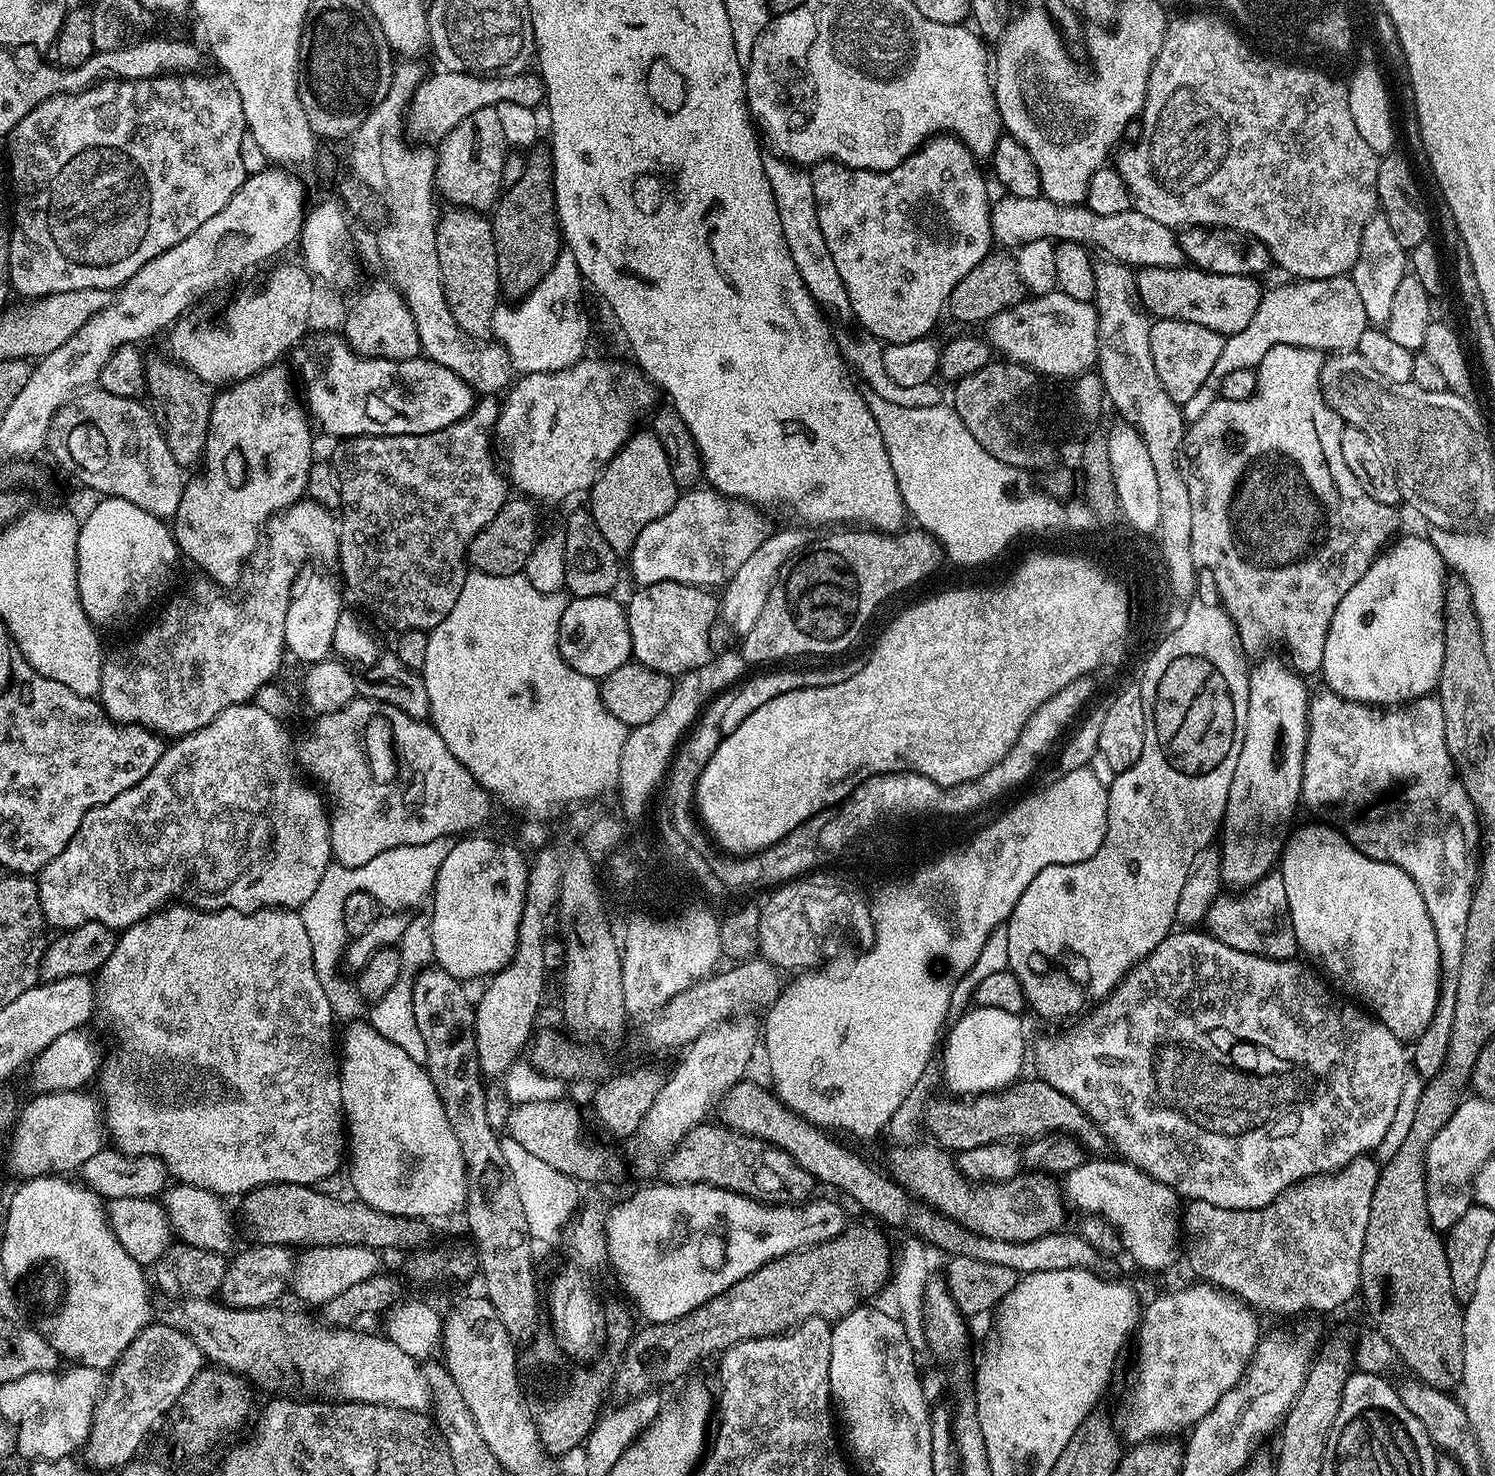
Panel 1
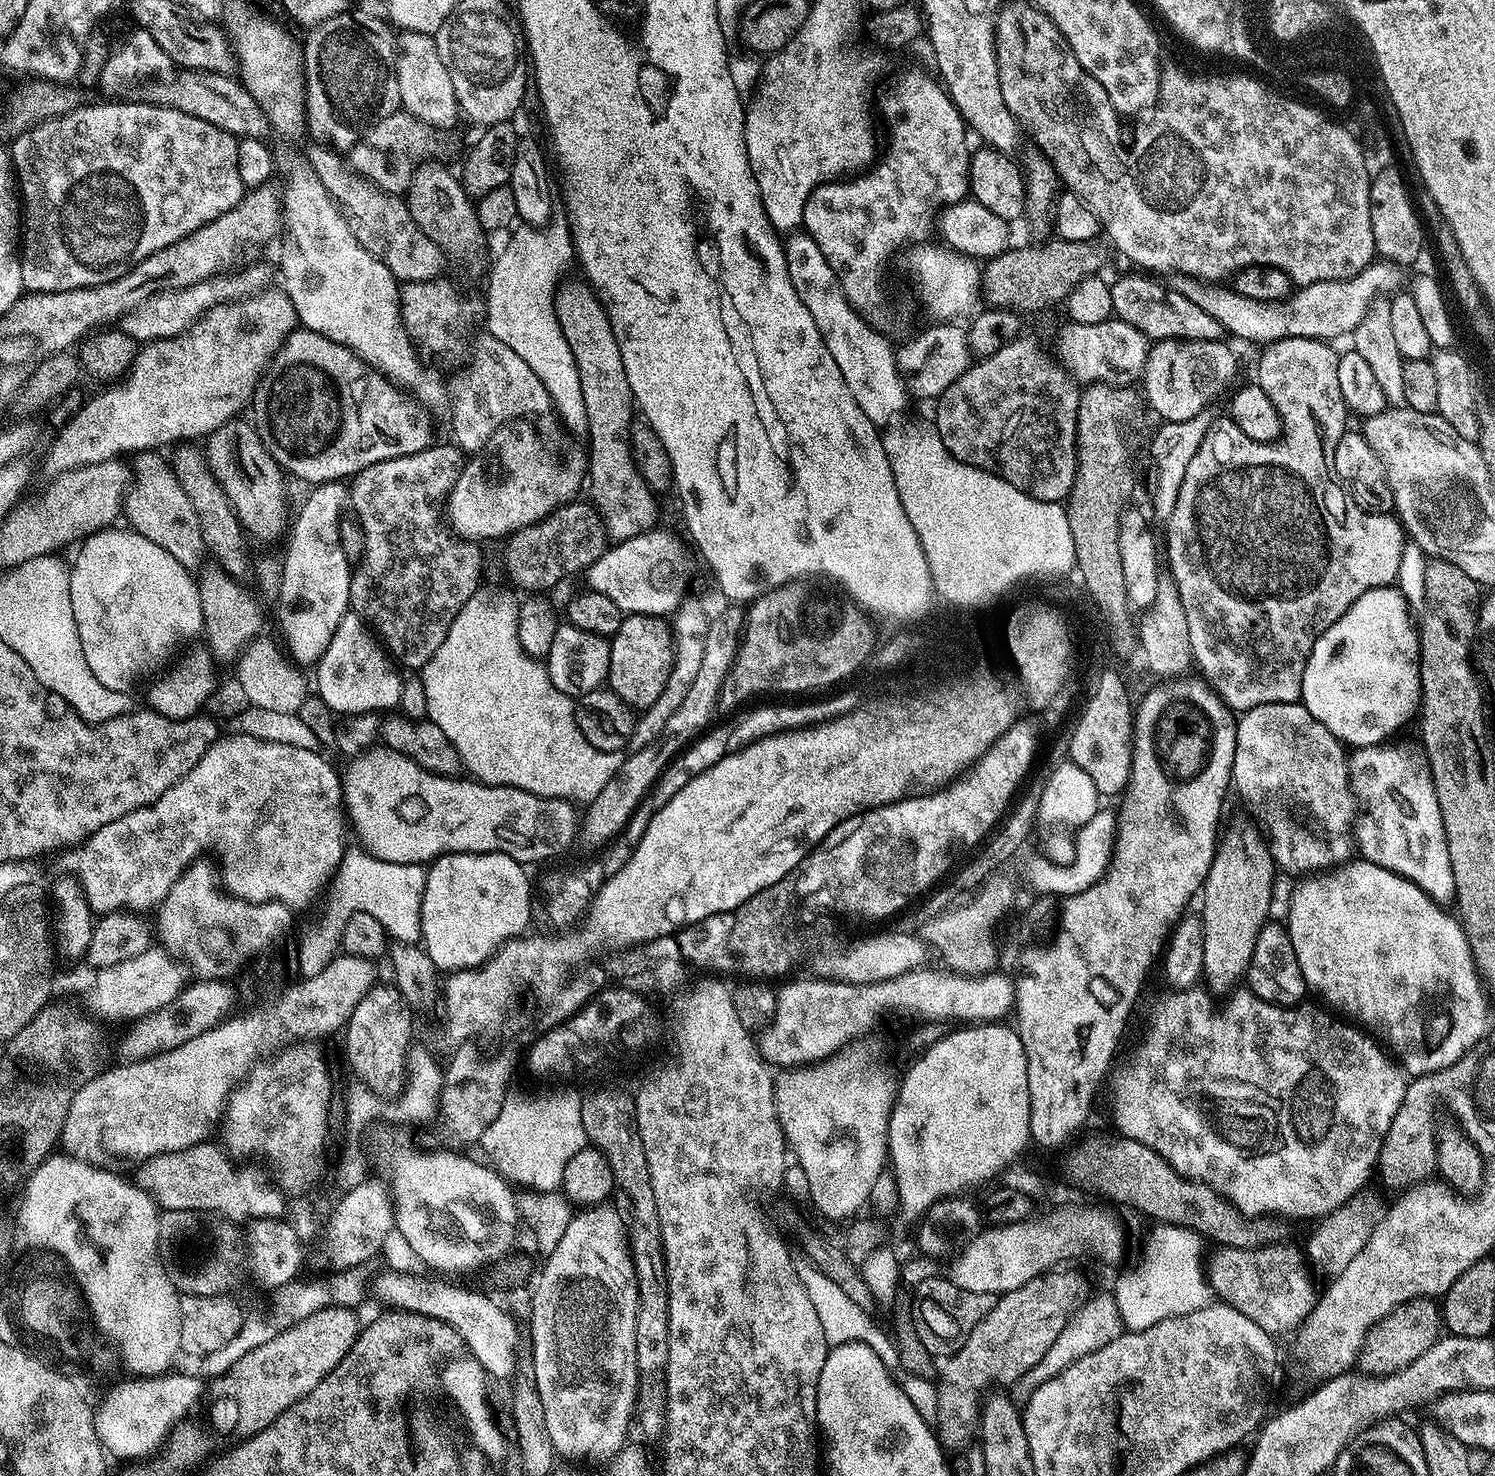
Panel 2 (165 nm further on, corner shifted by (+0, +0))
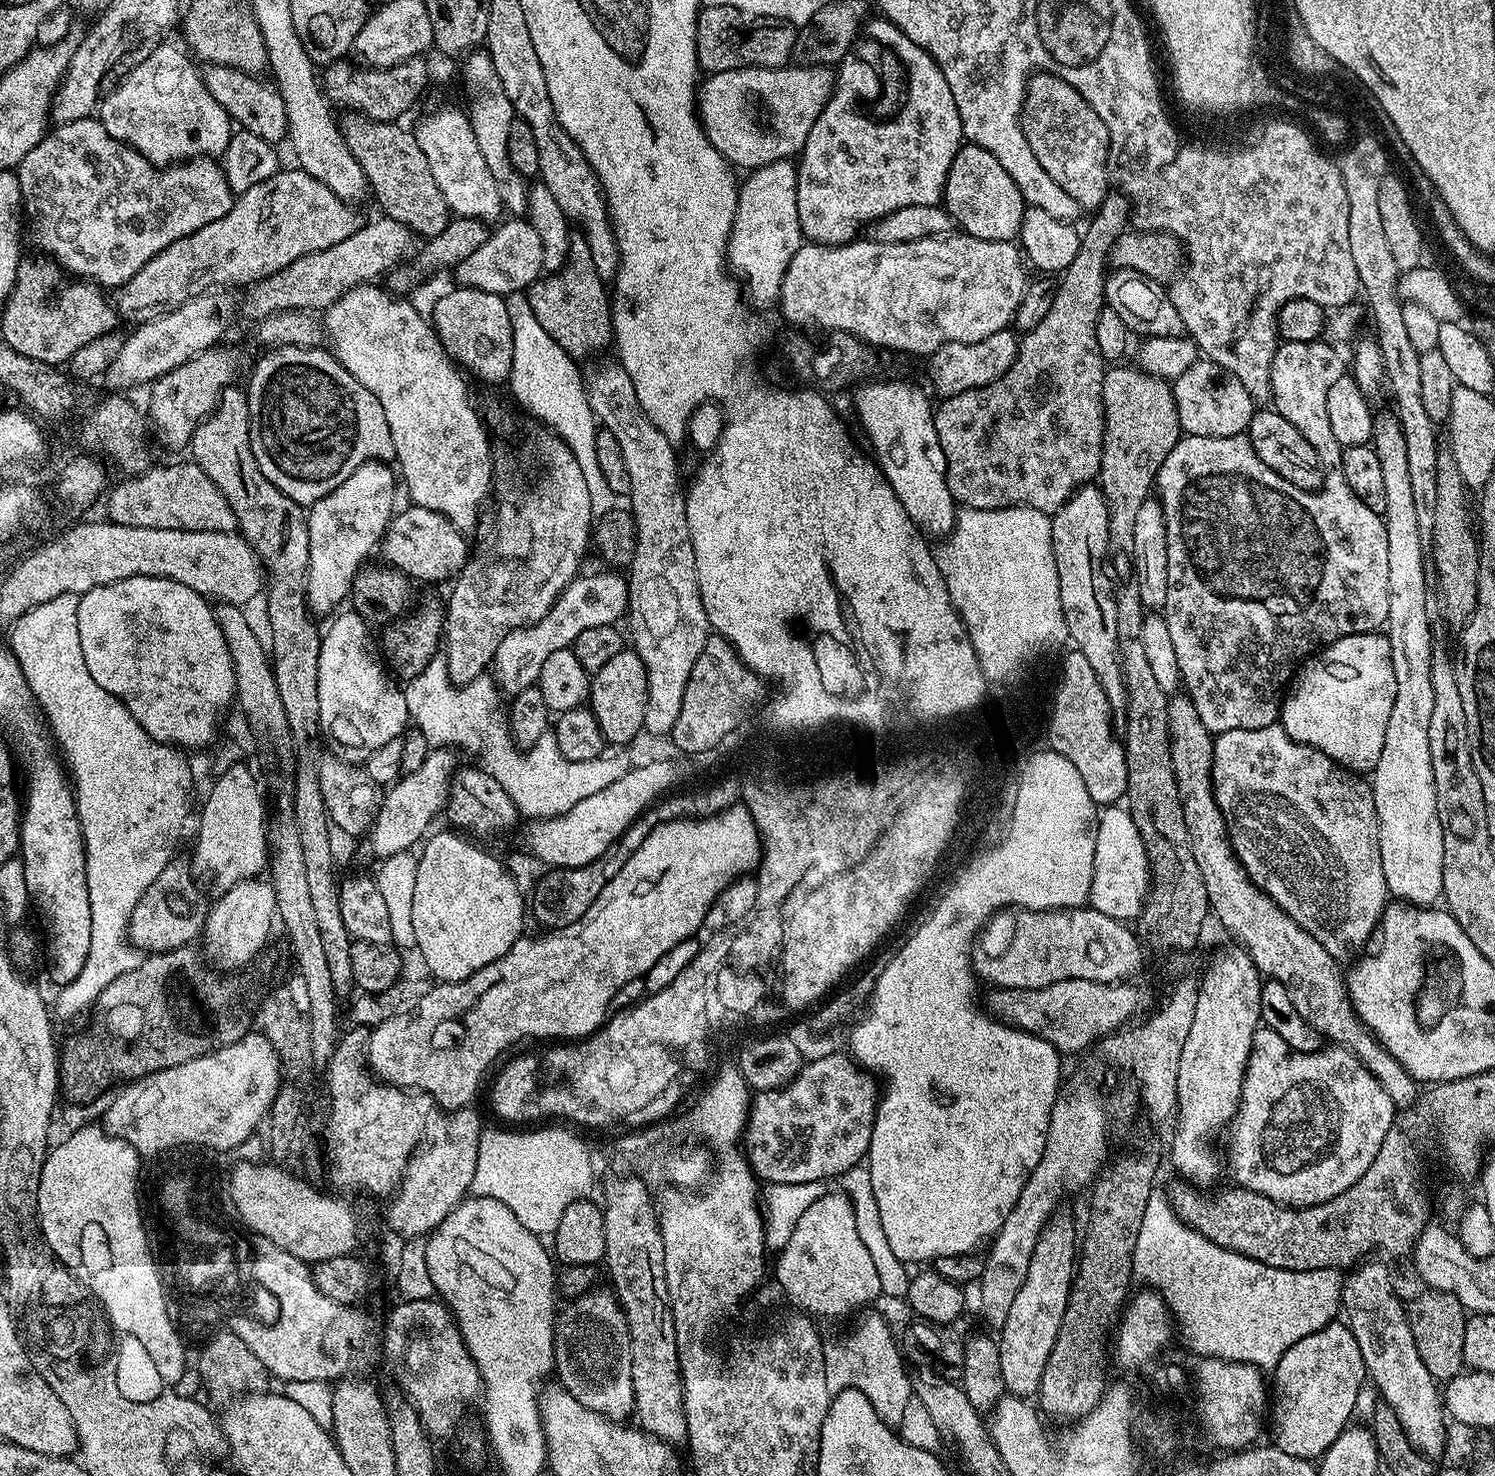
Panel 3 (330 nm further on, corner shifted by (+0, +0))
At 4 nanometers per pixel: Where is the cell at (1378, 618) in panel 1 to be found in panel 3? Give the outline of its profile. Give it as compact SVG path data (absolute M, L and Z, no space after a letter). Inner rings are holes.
M1363 632L1347 636L1326 645L1297 667L1287 685L1278 723L1292 740L1317 748L1349 772L1371 774L1382 758L1395 693L1387 635Z

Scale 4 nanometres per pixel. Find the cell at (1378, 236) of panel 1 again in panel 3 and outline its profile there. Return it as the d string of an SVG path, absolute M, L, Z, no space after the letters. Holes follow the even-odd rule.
M1395 415L1375 417L1370 444L1376 449L1378 462L1382 462L1382 478L1386 485L1386 510L1382 514L1386 526L1386 546L1390 546L1388 587L1390 610L1386 635L1390 642L1390 658L1394 662L1396 683L1394 710L1390 710L1390 722L1386 725L1386 742L1382 746L1382 758L1378 758L1376 771L1370 776L1380 827L1382 874L1389 893L1397 901L1413 906L1432 906L1441 899L1444 887L1442 886L1442 822L1438 822L1438 802L1434 798L1434 766L1430 762L1430 713L1434 710L1434 688L1430 686L1430 666L1434 637L1432 637L1432 620L1428 617L1430 574L1426 569L1426 541L1418 530L1418 510L1414 510L1414 494L1410 494L1410 470L1406 470L1406 438L1400 431L1400 421Z

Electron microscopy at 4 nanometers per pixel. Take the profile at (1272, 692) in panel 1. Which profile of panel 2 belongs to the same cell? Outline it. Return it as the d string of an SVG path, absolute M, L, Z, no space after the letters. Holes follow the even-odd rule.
M1251 831L1240 832L1226 846L1217 847L1216 856L1212 860L1202 889L1202 897L1204 896L1202 921L1205 938L1205 953L1203 955L1205 964L1202 980L1216 994L1228 991L1231 993L1237 987L1235 984L1247 977L1248 970L1252 967L1258 934L1269 919L1268 911L1272 908L1272 879L1278 876L1276 861L1270 854L1265 837L1259 831Z

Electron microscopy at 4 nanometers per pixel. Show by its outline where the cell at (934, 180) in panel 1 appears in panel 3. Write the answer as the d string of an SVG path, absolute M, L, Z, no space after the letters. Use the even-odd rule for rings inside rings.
M887 18L879 19L869 19L863 25L862 32L864 37L857 39L850 54L839 61L838 73L834 78L832 97L826 102L822 114L818 114L818 122L814 122L814 126L804 143L804 150L798 156L796 170L798 218L800 219L800 229L804 231L804 240L814 244L823 244L825 246L851 244L853 240L857 239L859 232L856 231L863 224L868 224L867 226L875 225L876 221L888 216L891 212L897 212L902 206L940 204L944 195L946 178L950 174L950 166L954 162L958 150L962 147L964 131L958 114L958 106L954 106L954 94L950 94L950 86L942 74L940 65L937 64L936 59L929 52L922 50L914 42L910 42L910 38L906 38L904 31L896 27L891 20Z

